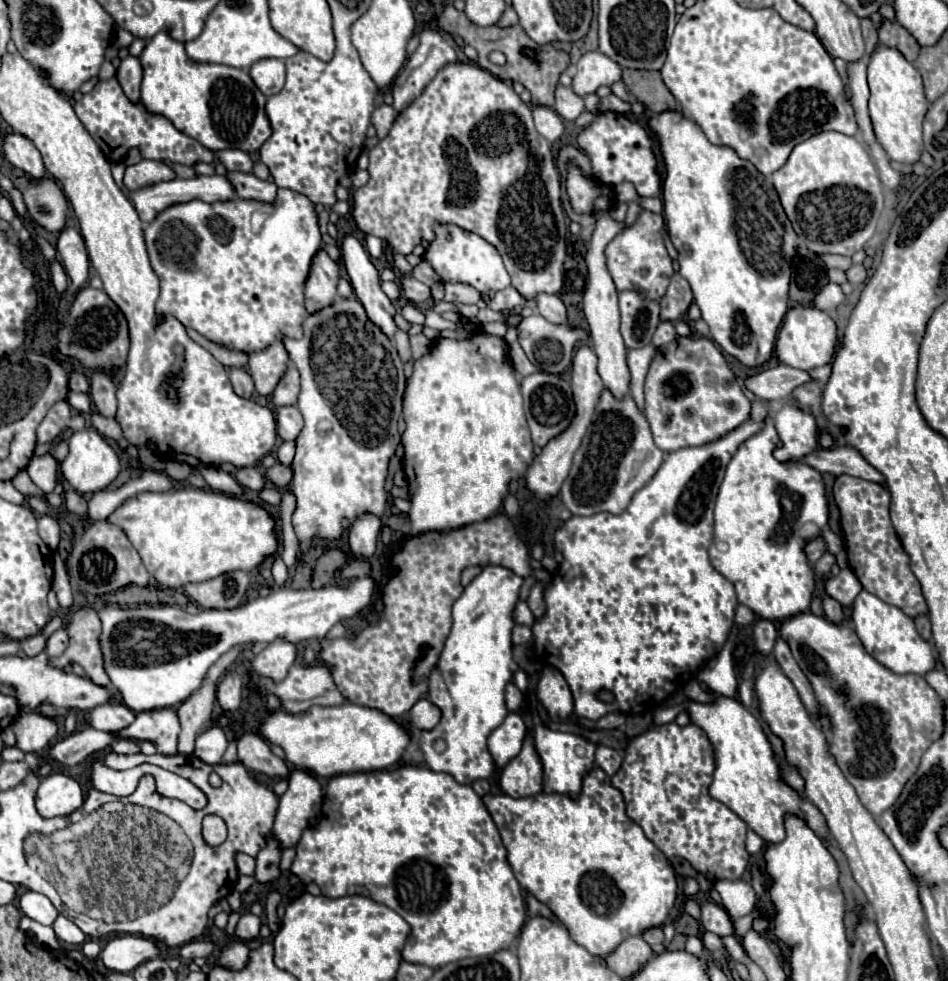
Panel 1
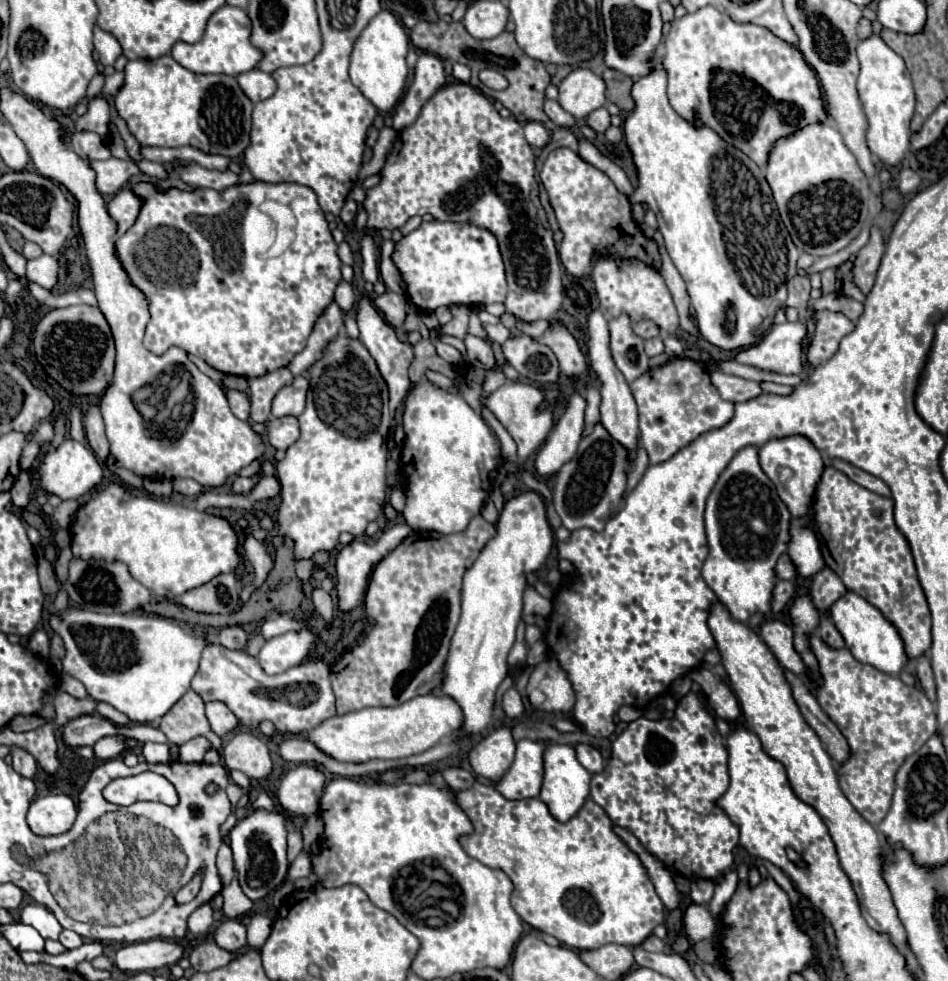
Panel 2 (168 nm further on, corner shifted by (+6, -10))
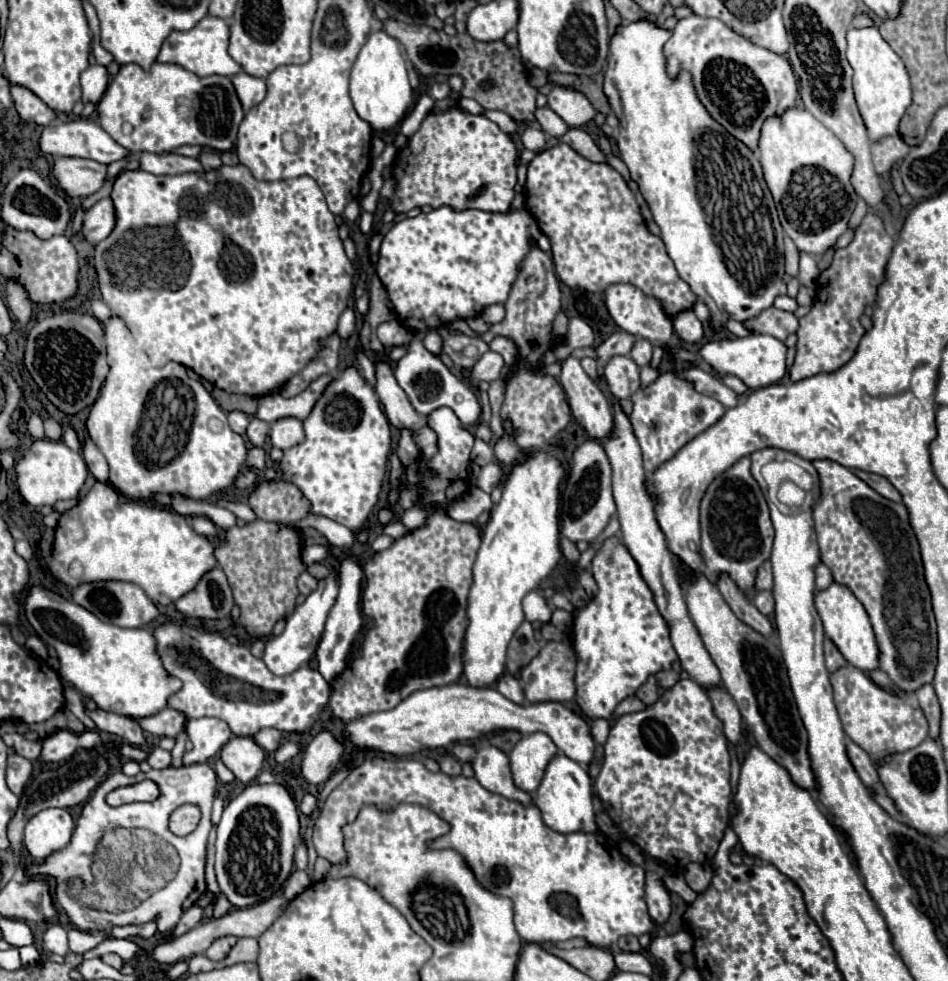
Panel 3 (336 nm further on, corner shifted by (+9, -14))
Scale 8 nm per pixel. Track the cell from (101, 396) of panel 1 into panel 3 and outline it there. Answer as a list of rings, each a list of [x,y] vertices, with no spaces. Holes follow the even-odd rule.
[[[85,439],[85,445],[83,445],[83,459],[85,459],[87,467],[89,467],[89,473],[91,473],[97,481],[107,483],[107,479],[109,479],[107,461],[105,461],[103,453],[99,451],[99,447],[97,447],[91,439]]]

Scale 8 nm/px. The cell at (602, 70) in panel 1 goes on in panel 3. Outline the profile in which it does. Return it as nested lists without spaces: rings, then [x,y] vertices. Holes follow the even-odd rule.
[[[555,85],[551,93],[547,95],[549,107],[569,125],[569,127],[581,127],[589,123],[595,117],[595,107],[591,101],[577,89]]]

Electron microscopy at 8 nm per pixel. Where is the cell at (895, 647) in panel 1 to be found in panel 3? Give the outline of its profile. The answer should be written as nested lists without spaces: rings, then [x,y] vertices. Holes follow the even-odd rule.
[[[833,583],[829,589],[819,591],[815,595],[815,607],[819,611],[819,617],[825,627],[825,635],[837,645],[837,649],[843,653],[847,663],[855,665],[857,669],[863,669],[865,673],[879,669],[879,645],[869,621],[869,615],[861,601],[839,583]]]

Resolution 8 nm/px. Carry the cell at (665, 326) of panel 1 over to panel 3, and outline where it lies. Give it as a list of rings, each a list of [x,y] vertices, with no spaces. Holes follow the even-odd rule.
[[[637,339],[631,351],[631,357],[639,367],[643,367],[651,361],[651,353],[653,353],[653,345],[647,339]]]

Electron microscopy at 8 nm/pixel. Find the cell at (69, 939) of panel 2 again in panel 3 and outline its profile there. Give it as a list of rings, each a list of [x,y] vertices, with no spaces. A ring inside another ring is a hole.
[[[71,929],[69,931],[69,949],[73,953],[91,951],[93,947],[97,947],[105,939],[105,935],[107,935],[107,931],[101,931],[101,935],[97,935],[97,933],[85,933],[79,929]]]

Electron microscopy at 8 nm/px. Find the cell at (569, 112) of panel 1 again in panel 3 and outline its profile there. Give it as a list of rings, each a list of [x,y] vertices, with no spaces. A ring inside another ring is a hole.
[[[543,107],[543,109],[537,109],[535,111],[535,117],[537,117],[537,123],[541,125],[541,129],[553,137],[561,137],[569,127],[567,123],[555,113],[551,111],[549,107]]]

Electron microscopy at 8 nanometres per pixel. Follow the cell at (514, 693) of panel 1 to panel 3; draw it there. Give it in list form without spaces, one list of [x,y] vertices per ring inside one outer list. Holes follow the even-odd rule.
[[[503,675],[499,681],[497,681],[497,691],[507,697],[509,701],[517,703],[517,705],[525,705],[525,697],[523,697],[523,691],[521,691],[521,683],[517,681],[517,677],[511,677],[511,675]]]

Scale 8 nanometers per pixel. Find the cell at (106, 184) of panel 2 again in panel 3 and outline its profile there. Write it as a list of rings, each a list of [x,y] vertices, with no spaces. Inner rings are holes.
[[[57,157],[55,177],[67,195],[87,197],[97,193],[107,181],[107,165],[101,165],[91,159]]]

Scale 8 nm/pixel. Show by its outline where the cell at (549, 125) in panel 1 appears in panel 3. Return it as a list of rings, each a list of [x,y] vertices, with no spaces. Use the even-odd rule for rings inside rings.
[[[527,127],[521,135],[521,141],[525,145],[525,149],[531,149],[531,151],[537,151],[545,145],[545,133],[541,129],[533,129],[533,127]]]

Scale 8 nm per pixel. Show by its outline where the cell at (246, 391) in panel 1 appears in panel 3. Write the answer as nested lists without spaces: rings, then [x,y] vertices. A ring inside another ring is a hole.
[[[229,411],[229,413],[227,413],[227,419],[229,419],[229,425],[231,425],[231,429],[233,429],[235,433],[245,435],[249,417],[247,417],[243,411]]]

